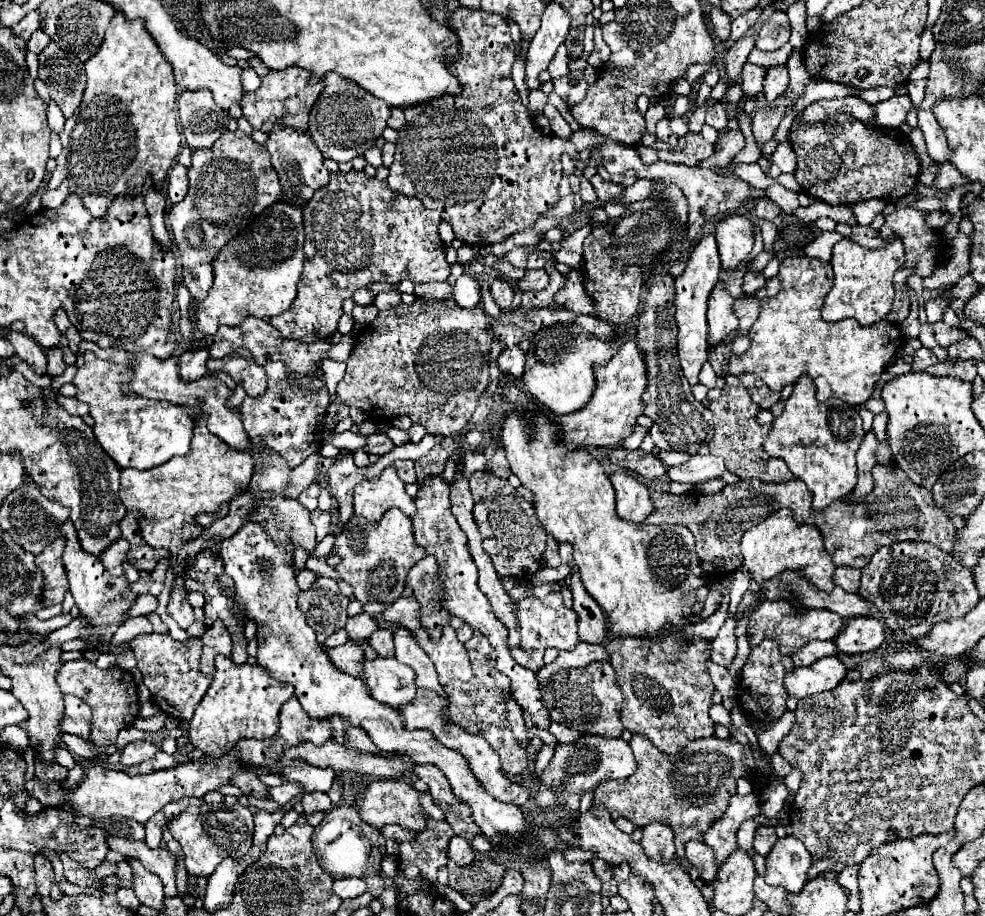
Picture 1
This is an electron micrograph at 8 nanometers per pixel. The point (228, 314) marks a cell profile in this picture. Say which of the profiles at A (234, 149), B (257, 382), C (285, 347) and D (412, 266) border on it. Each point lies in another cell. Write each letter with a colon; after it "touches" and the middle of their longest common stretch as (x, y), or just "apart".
A: touches (226, 243)
B: apart
C: touches (236, 325)
D: touches (302, 267)

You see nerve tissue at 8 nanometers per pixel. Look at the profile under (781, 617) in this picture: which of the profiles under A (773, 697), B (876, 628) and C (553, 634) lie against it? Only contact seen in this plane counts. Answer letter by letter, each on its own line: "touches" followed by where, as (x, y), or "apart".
A: touches (775, 642)
B: touches (840, 630)
C: apart

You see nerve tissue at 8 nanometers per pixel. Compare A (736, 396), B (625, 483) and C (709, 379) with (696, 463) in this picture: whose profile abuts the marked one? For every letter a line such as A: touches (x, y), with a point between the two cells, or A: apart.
A: touches (720, 457)
B: apart
C: apart

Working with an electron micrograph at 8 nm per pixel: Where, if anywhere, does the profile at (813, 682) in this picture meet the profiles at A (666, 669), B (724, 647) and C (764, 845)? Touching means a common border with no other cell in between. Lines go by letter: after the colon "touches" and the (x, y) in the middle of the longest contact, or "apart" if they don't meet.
A: apart
B: apart
C: apart

